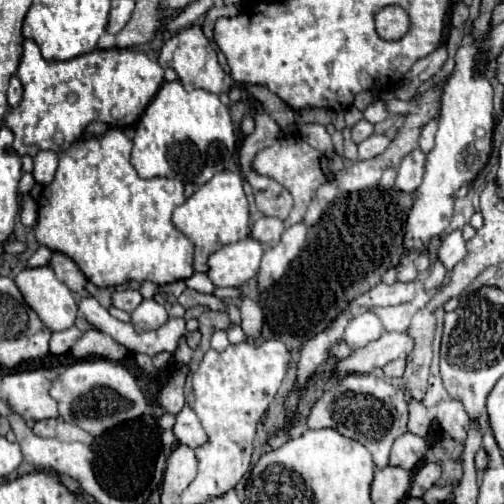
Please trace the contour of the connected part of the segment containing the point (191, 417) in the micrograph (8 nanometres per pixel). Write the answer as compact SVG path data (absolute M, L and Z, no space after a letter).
M185 406L175 416L173 434L175 434L179 444L185 444L189 448L197 448L199 444L203 444L203 440L207 440L207 434L203 432L203 426L199 424L199 418L195 416L195 412L189 406Z

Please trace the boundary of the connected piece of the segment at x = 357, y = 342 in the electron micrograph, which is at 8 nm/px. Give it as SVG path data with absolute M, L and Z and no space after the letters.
M361 312L349 320L343 334L343 342L355 350L363 344L369 344L371 340L377 340L381 334L383 326L379 324L379 318L373 312Z

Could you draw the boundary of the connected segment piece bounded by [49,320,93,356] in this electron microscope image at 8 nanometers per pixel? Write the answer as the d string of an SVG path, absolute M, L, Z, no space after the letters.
M77 320L75 326L71 326L69 330L61 330L61 332L53 332L51 334L51 340L49 340L49 352L59 356L59 354L65 354L71 350L71 346L75 344L75 340L85 332L93 328L87 320Z

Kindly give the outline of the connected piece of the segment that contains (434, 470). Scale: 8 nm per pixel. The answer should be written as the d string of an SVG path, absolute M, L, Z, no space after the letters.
M425 462L425 464L415 472L415 478L413 478L413 482L411 482L409 496L421 498L421 496L439 480L439 476L441 476L439 464L435 464L435 462Z

